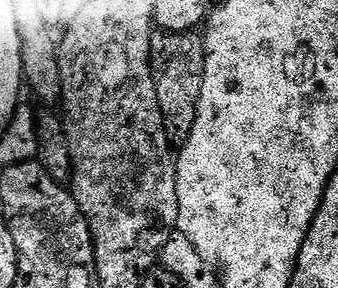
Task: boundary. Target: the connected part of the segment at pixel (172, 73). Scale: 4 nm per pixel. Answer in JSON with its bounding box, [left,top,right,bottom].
[151,33,205,145]

